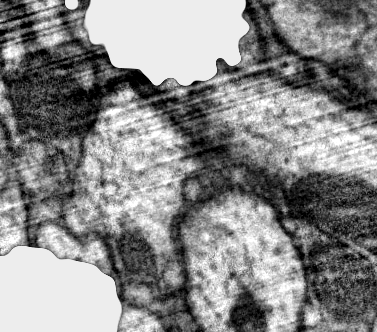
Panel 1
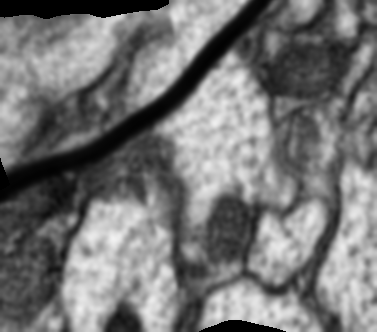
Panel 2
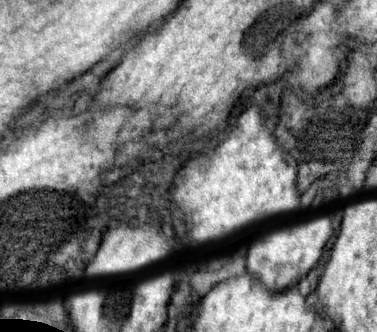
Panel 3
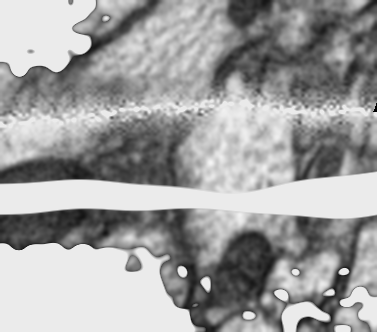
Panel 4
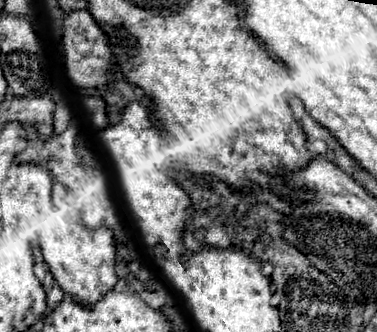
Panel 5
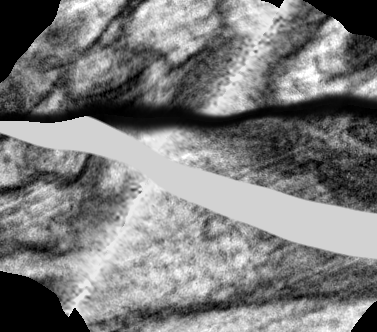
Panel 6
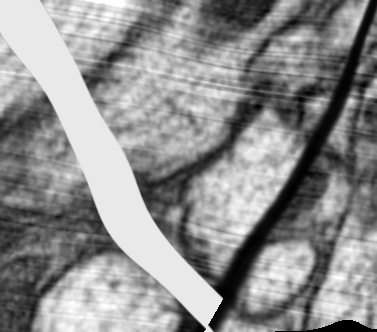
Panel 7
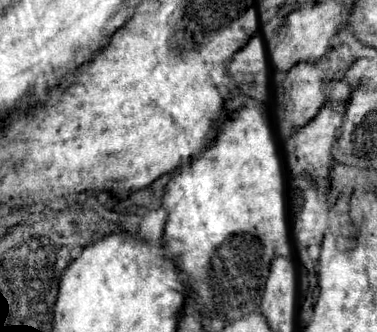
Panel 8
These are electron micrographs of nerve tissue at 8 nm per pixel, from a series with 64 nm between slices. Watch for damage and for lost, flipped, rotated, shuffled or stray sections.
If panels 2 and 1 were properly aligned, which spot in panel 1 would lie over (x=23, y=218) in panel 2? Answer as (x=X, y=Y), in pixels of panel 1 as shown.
(x=337, y=224)

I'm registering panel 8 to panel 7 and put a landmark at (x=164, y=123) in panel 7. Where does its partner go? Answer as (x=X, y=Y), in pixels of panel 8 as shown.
(x=143, y=126)

